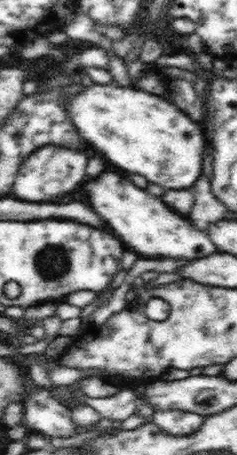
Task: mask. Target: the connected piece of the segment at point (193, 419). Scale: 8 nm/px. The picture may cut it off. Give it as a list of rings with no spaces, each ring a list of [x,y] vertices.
[[[179,409],[156,410],[152,414],[152,422],[171,435],[187,435],[196,431],[204,418],[204,415],[193,411]]]

